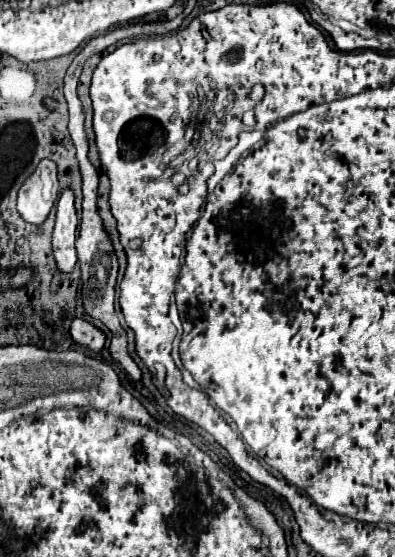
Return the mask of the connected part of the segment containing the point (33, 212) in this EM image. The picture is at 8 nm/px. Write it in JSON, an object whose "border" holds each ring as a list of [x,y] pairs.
{"border":[[[44,158],[20,186],[18,212],[24,214],[26,222],[40,226],[50,214],[50,208],[54,206],[58,192],[60,188],[56,178],[56,162]]]}

